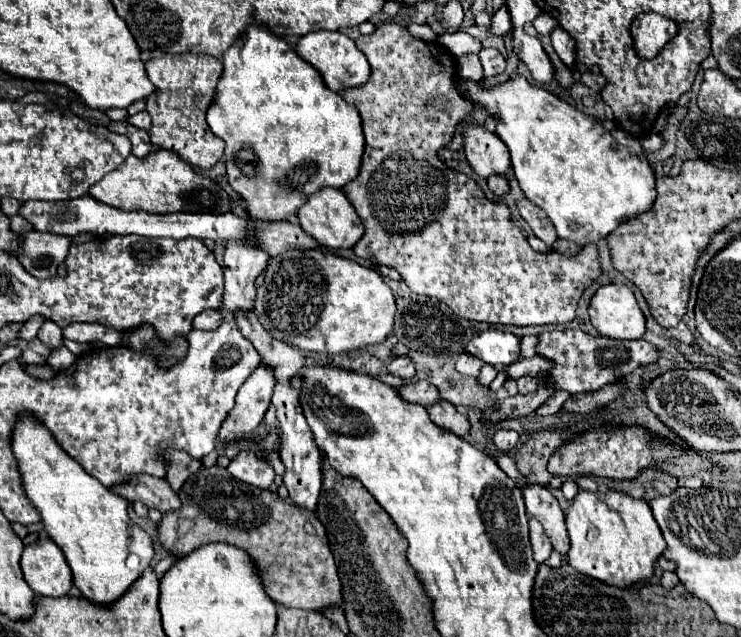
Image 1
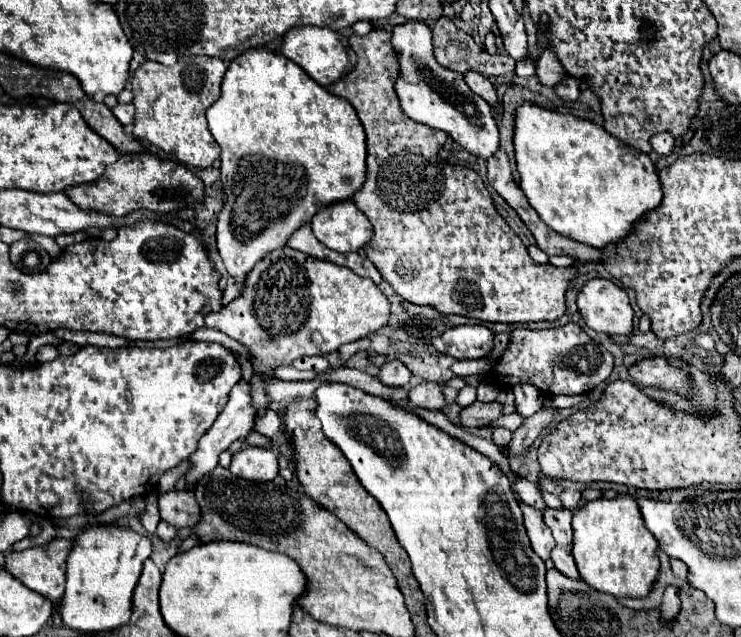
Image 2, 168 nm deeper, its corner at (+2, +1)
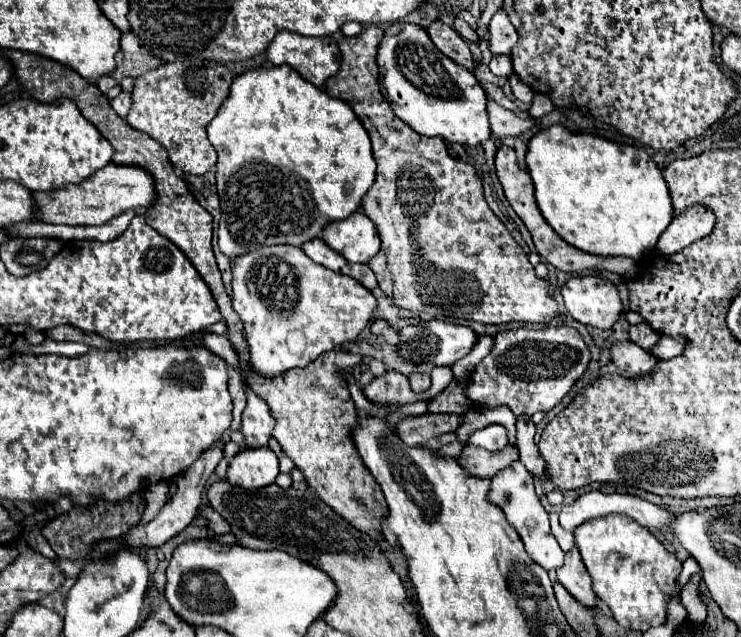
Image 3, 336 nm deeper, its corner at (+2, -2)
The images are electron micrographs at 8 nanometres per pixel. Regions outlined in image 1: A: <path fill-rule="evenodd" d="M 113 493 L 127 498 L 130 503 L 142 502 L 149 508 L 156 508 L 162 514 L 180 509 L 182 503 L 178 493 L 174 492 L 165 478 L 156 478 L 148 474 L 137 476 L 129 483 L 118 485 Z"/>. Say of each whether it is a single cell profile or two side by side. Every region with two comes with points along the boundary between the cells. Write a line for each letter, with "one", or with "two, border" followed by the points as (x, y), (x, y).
A: one

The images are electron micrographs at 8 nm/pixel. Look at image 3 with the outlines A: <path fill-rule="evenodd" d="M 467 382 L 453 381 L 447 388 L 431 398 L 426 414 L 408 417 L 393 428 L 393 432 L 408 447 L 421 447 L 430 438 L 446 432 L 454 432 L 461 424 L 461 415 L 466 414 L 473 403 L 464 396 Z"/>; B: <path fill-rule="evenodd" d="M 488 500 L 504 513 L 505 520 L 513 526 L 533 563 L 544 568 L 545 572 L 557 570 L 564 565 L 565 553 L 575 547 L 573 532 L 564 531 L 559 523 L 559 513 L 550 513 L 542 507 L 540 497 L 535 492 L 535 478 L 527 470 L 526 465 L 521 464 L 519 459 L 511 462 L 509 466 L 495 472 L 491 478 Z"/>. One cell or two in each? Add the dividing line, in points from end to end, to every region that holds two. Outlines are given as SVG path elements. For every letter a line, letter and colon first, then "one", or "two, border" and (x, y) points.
A: two, border (429, 411), (457, 413), (460, 415)
B: two, border (549, 514), (548, 519), (551, 533), (557, 544), (565, 552)

